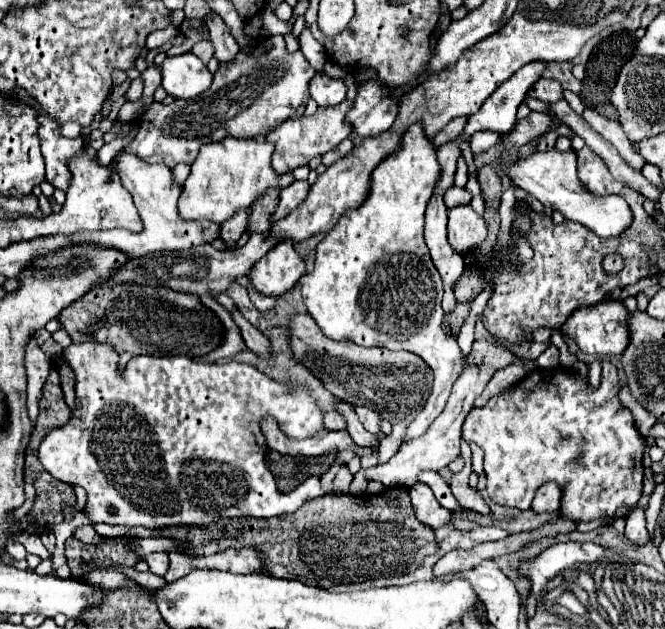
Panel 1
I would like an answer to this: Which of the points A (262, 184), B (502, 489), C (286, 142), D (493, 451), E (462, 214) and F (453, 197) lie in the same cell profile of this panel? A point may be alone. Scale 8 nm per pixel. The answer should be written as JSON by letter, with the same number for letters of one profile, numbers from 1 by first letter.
{"A":1,"B":2,"C":3,"D":2,"E":4,"F":5}

